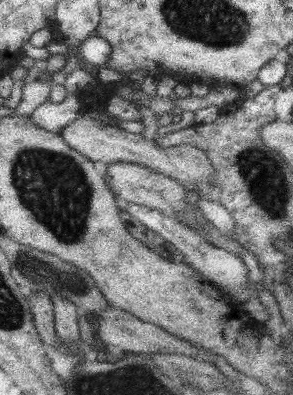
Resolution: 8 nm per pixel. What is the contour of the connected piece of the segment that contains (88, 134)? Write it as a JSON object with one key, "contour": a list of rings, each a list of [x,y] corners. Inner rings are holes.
{"contour":[[[83,115],[80,119],[67,125],[60,134],[68,145],[93,161],[101,161],[106,164],[128,162],[143,165],[156,173],[172,178],[175,182],[184,181],[188,185],[192,183],[194,185],[215,184],[211,162],[201,149],[192,147],[190,144],[158,147],[154,141],[146,141],[141,133],[130,133],[112,123],[102,123],[88,115]]]}

